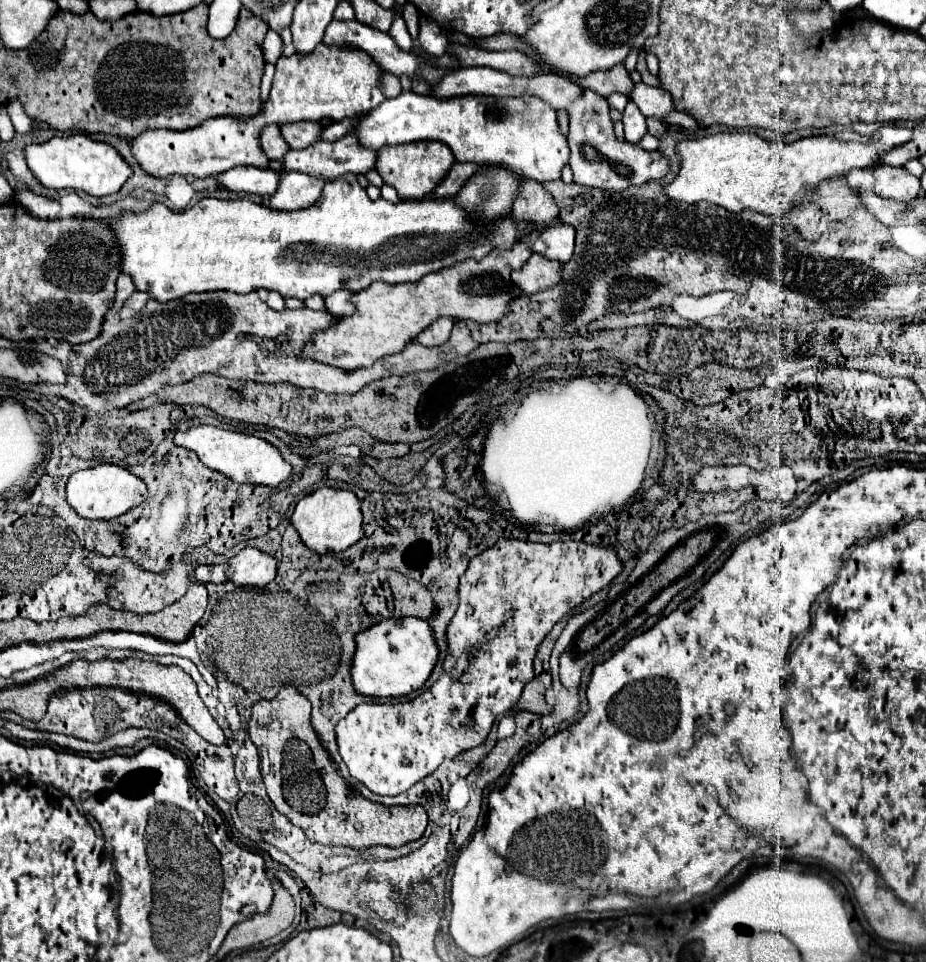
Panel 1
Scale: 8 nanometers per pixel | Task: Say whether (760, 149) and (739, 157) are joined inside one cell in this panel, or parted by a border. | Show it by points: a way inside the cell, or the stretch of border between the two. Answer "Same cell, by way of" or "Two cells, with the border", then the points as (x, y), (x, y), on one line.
Same cell, by way of (748, 145)

